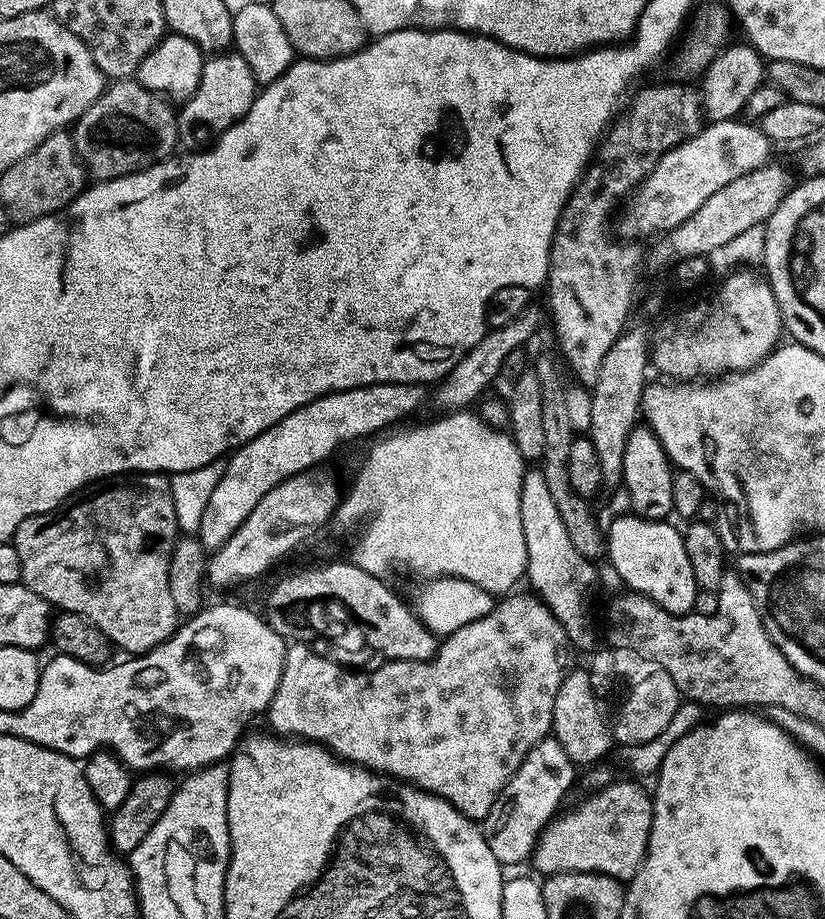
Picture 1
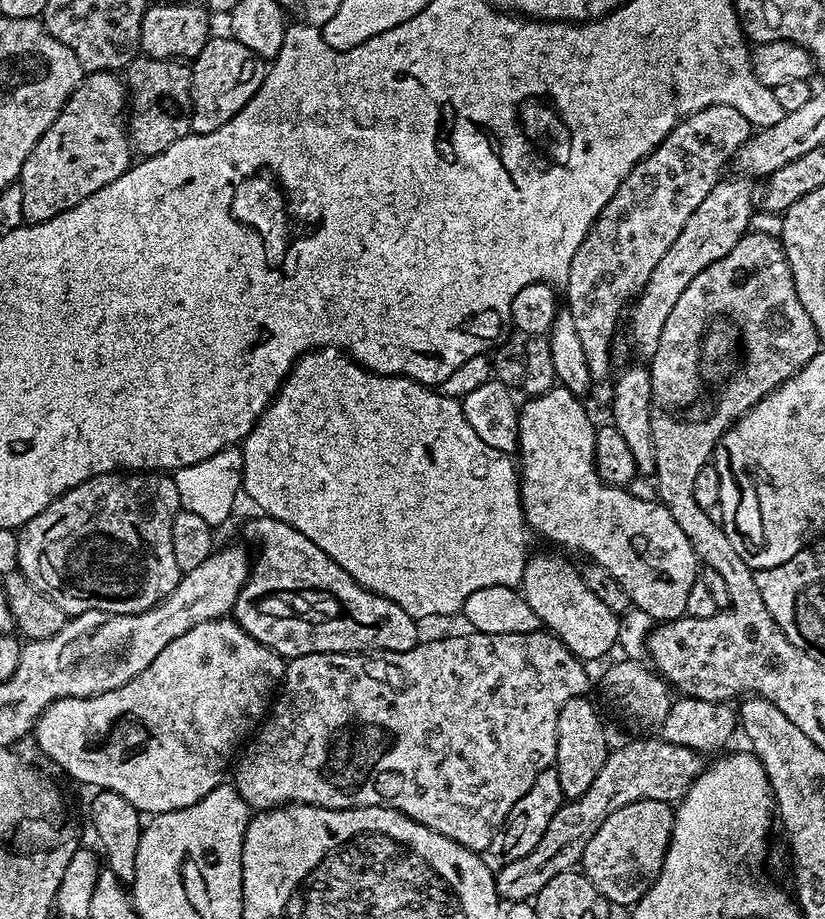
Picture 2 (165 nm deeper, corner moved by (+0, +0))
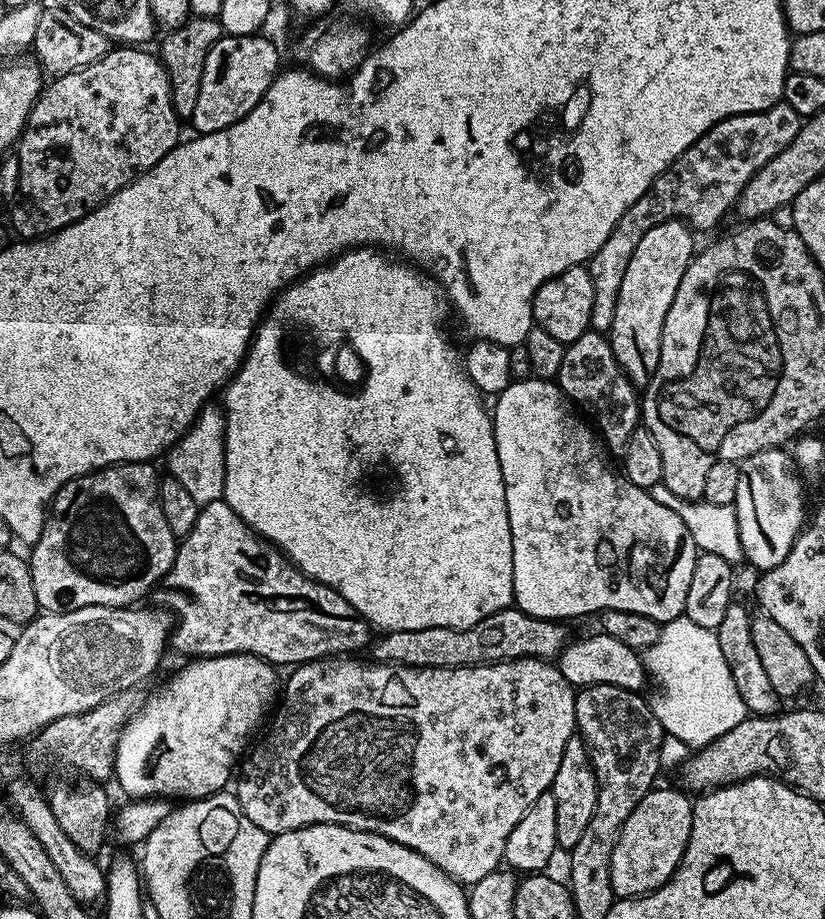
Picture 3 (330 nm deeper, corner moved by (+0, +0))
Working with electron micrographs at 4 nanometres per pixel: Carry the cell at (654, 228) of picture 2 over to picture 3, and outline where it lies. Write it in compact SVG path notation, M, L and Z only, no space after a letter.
M783 102L775 104L761 112L747 112L726 118L718 122L698 142L685 150L681 156L669 166L622 214L618 226L602 242L602 246L592 255L586 267L594 278L594 314L592 328L607 334L614 322L614 306L618 306L618 289L622 287L622 277L626 275L626 265L630 262L630 254L642 242L642 234L654 226L667 220L682 220L693 229L712 228L724 215L736 207L742 190L758 170L782 150L794 142L800 133L802 118L790 106Z

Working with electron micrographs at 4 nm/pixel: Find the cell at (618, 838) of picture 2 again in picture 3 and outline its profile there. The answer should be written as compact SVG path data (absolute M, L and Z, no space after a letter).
M653 787L642 798L642 802L634 806L634 814L626 818L622 830L616 836L614 854L610 854L610 886L613 897L627 898L657 892L682 862L686 842L690 842L694 800L679 787L660 787Z

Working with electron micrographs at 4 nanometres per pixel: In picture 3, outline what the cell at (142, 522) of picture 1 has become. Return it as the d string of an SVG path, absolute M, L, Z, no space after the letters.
M148 462L143 464L111 464L108 468L100 468L97 472L87 472L84 476L74 478L58 490L58 494L53 498L50 511L44 521L42 534L38 538L38 542L31 545L30 548L30 552L32 552L30 567L32 569L34 594L37 595L36 603L45 613L69 612L86 606L126 608L143 601L140 599L152 587L155 589L163 581L176 557L178 537L170 530L170 526L166 526L166 514L162 514L162 506L160 505L160 480L152 467L153 465Z

